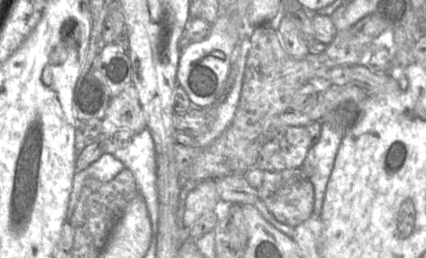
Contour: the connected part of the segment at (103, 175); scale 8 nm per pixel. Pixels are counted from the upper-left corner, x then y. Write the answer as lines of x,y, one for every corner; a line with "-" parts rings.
104,153
87,168
76,171
73,177
72,189
68,202
66,221
70,221
84,182
87,179
94,178
102,182
108,182
119,174
124,168
125,166
120,160
111,154

